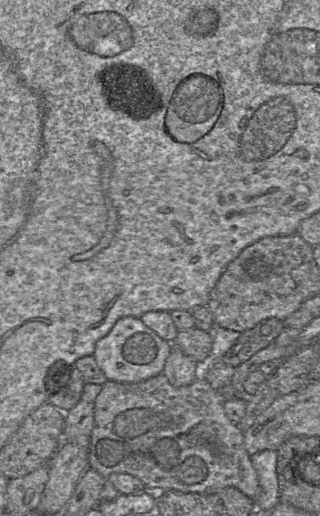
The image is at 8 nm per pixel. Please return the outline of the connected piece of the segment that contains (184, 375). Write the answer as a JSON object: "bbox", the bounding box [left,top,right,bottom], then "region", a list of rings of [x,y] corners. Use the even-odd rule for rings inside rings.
{"bbox":[162,345,204,386],"region":[[[172,345],[162,373],[173,386],[187,386],[196,379],[204,379],[204,369],[198,363],[184,354],[178,347]]]}

